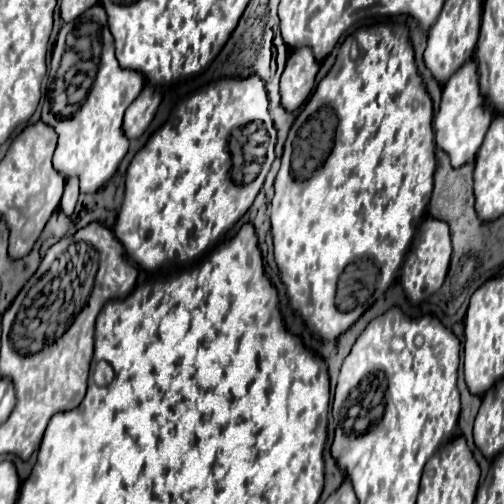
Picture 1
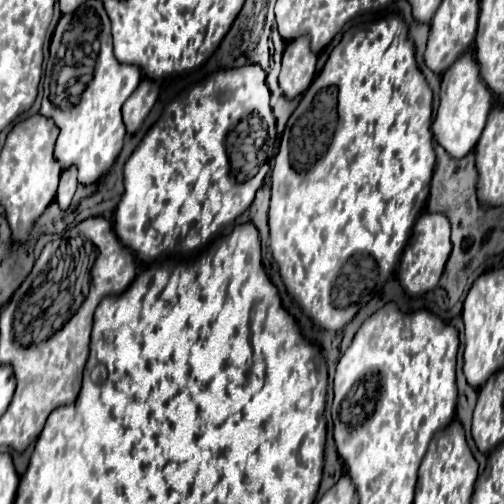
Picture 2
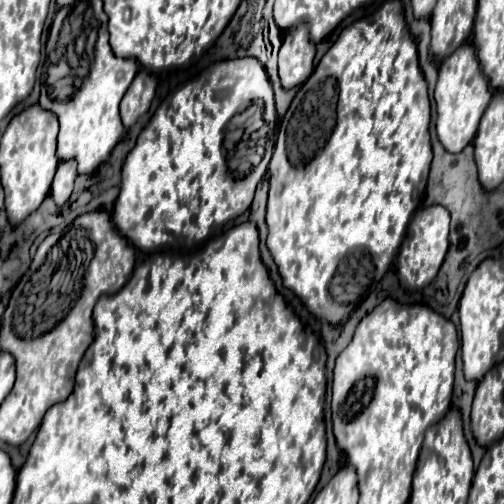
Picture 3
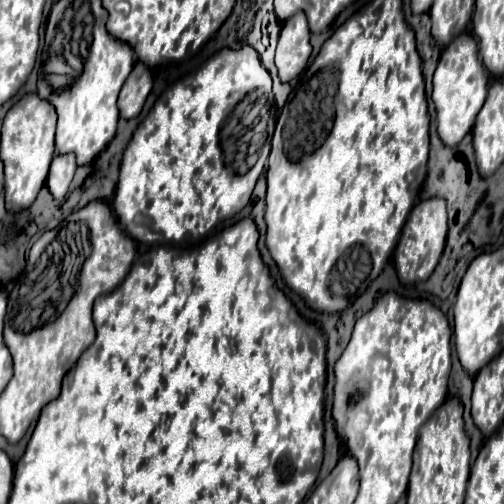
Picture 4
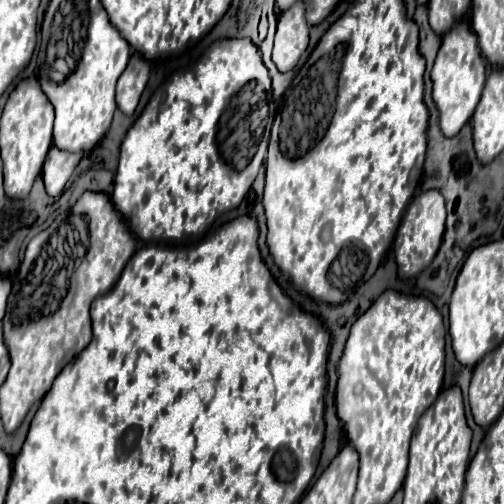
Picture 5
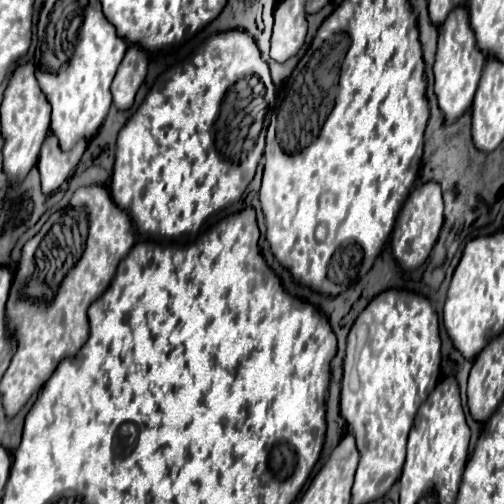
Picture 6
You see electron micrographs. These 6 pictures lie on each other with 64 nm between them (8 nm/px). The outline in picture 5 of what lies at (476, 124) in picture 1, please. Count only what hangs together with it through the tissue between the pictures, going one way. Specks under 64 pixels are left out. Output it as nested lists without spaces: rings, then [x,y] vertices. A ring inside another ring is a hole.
[[[462,20],[442,36],[442,46],[438,50],[438,56],[432,68],[432,80],[434,80],[432,98],[440,110],[440,130],[446,136],[458,134],[460,128],[474,114],[476,104],[480,100],[482,86],[484,86],[484,78],[486,78],[486,62],[480,56],[480,48],[476,44],[474,32],[470,30],[468,22]]]

